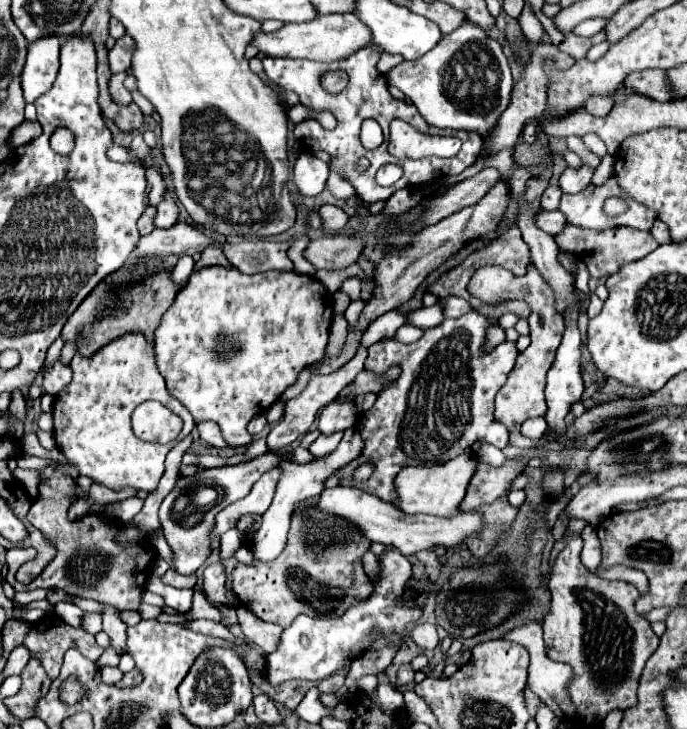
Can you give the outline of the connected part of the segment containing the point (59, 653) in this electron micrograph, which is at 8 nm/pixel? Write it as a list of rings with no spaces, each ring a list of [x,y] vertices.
[[[43,618],[33,624],[23,644],[29,648],[31,656],[39,658],[51,680],[59,676],[63,654],[69,648],[79,650],[89,660],[99,660],[103,654],[103,648],[95,642],[93,634],[87,634],[81,628],[71,628],[61,618]]]

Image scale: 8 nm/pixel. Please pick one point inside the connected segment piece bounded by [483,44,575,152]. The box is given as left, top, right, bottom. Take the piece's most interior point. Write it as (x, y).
(529, 98)

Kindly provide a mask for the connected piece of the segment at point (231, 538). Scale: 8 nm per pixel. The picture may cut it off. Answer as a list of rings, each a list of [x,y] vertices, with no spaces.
[[[236,528],[227,530],[227,532],[221,536],[219,560],[227,560],[227,558],[231,558],[231,556],[244,545],[245,540],[243,534],[241,534]]]

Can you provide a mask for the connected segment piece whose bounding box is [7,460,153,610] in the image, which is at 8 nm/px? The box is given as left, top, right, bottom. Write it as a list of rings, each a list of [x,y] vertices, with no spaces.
[[[53,460],[53,464],[49,464],[49,466],[45,466],[45,468],[39,470],[39,474],[41,474],[39,494],[41,494],[41,496],[39,496],[39,502],[35,502],[35,504],[31,506],[29,516],[27,516],[29,522],[31,522],[35,528],[39,528],[39,530],[43,532],[43,536],[55,546],[55,550],[57,550],[55,558],[43,568],[43,572],[41,572],[35,580],[31,580],[29,584],[21,584],[21,582],[15,578],[15,574],[17,574],[19,566],[23,566],[25,562],[33,560],[33,558],[37,556],[37,552],[35,552],[35,548],[11,548],[11,550],[7,552],[7,568],[9,568],[9,572],[7,572],[7,582],[9,582],[17,592],[21,592],[21,590],[33,590],[33,588],[61,588],[61,590],[65,590],[65,586],[69,586],[69,590],[73,590],[73,594],[81,594],[81,598],[111,600],[113,604],[117,604],[117,608],[137,610],[139,604],[141,604],[141,592],[145,590],[145,582],[147,582],[147,578],[149,578],[149,574],[151,574],[151,570],[153,570],[153,552],[151,552],[151,548],[145,548],[145,546],[141,546],[141,544],[121,548],[119,544],[115,544],[115,540],[113,540],[113,538],[115,538],[115,532],[117,532],[117,528],[123,526],[123,524],[113,522],[113,520],[109,520],[109,518],[105,518],[103,514],[87,514],[87,516],[83,516],[81,520],[69,520],[65,514],[67,514],[69,506],[77,496],[75,493],[75,480],[65,474],[65,468],[67,468],[67,466],[65,466],[63,462]]]

